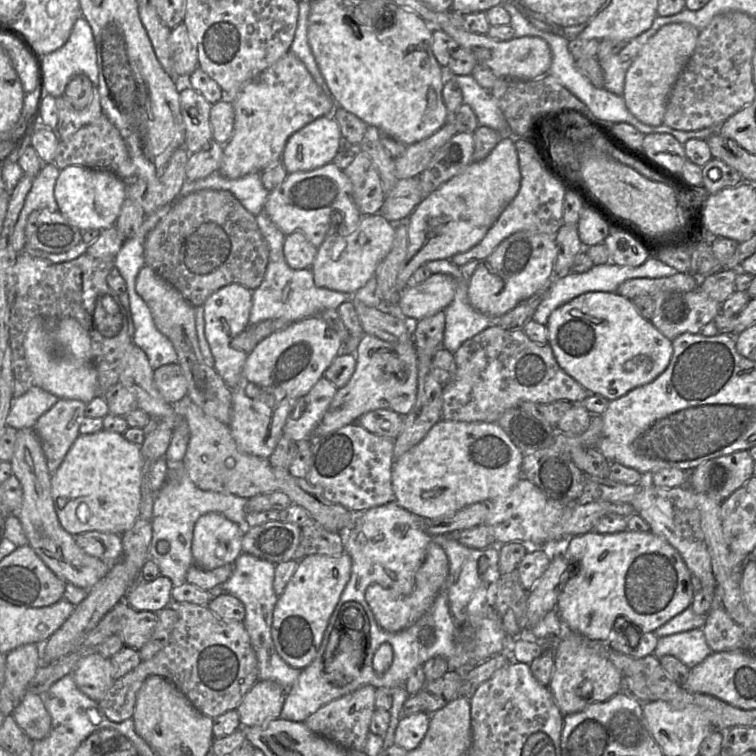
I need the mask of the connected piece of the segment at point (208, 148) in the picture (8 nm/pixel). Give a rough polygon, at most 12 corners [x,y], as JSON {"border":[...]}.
{"border":[[212,140],[189,155],[186,179],[219,171],[223,145]]}

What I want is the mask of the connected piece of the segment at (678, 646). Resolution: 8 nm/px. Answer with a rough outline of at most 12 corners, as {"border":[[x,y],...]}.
{"border":[[703,629],[658,638],[653,654],[691,669],[711,653]]}

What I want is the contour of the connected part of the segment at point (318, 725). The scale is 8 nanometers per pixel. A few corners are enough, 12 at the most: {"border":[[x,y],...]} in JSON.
{"border":[[365,685],[304,724],[339,746],[364,751],[376,688]]}

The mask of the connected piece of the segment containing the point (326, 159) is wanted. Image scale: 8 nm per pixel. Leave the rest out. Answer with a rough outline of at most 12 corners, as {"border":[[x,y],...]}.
{"border":[[333,115],[289,137],[288,173],[333,161],[341,136]]}

